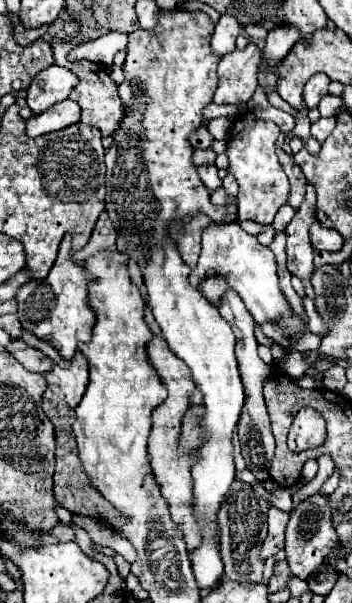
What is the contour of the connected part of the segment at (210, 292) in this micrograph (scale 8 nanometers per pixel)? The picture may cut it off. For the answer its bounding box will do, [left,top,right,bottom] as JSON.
[201,276,225,306]

